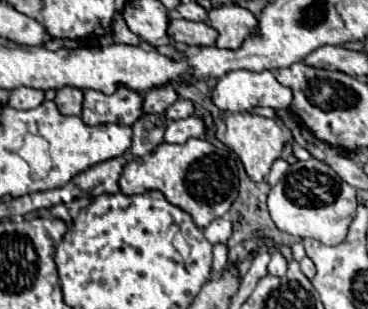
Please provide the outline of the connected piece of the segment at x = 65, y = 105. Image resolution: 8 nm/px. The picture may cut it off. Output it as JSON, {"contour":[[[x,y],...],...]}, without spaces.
{"contour":[[[60,88],[56,92],[54,102],[58,104],[62,114],[72,114],[80,116],[82,114],[82,102],[84,102],[84,92],[78,88]]]}

